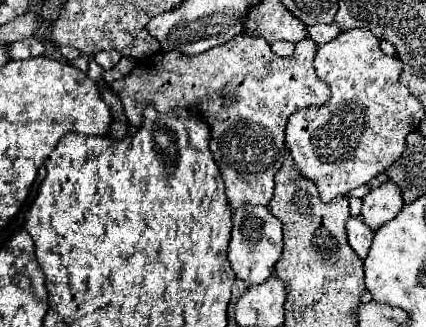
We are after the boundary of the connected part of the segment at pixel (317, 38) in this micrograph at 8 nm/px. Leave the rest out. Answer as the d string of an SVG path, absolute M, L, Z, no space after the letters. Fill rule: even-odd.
M331 23L331 25L309 25L307 27L307 37L311 41L315 41L317 45L333 41L335 37L339 37L339 33L341 33L341 27L337 23Z

